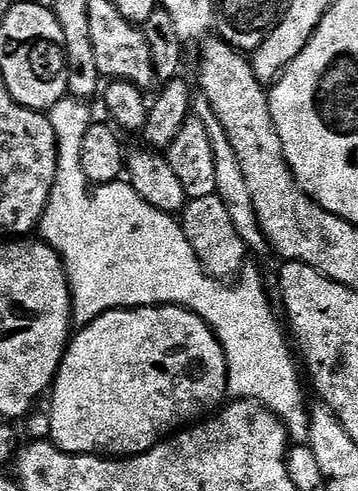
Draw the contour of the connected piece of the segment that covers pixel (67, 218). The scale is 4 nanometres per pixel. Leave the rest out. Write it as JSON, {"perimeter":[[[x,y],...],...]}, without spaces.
{"perimeter":[[[64,98],[49,110],[53,134],[57,138],[57,178],[37,229],[43,243],[48,244],[63,259],[63,269],[67,271],[67,281],[71,287],[71,315],[74,323],[79,326],[91,324],[98,316],[115,312],[119,308],[186,308],[194,316],[201,317],[219,339],[227,359],[227,396],[231,400],[253,400],[263,405],[278,420],[282,420],[287,427],[288,437],[296,445],[306,445],[311,414],[309,403],[303,397],[303,384],[299,381],[300,369],[296,357],[295,360],[291,357],[292,345],[288,337],[285,332],[283,337],[275,321],[275,312],[271,309],[271,300],[263,289],[263,280],[258,270],[252,266],[244,267],[231,283],[210,276],[201,266],[193,246],[189,246],[182,223],[172,213],[149,206],[149,202],[145,202],[145,198],[141,198],[141,194],[137,194],[130,183],[88,184],[81,170],[81,138],[93,122],[93,116],[87,108],[90,107],[82,100]]]}

